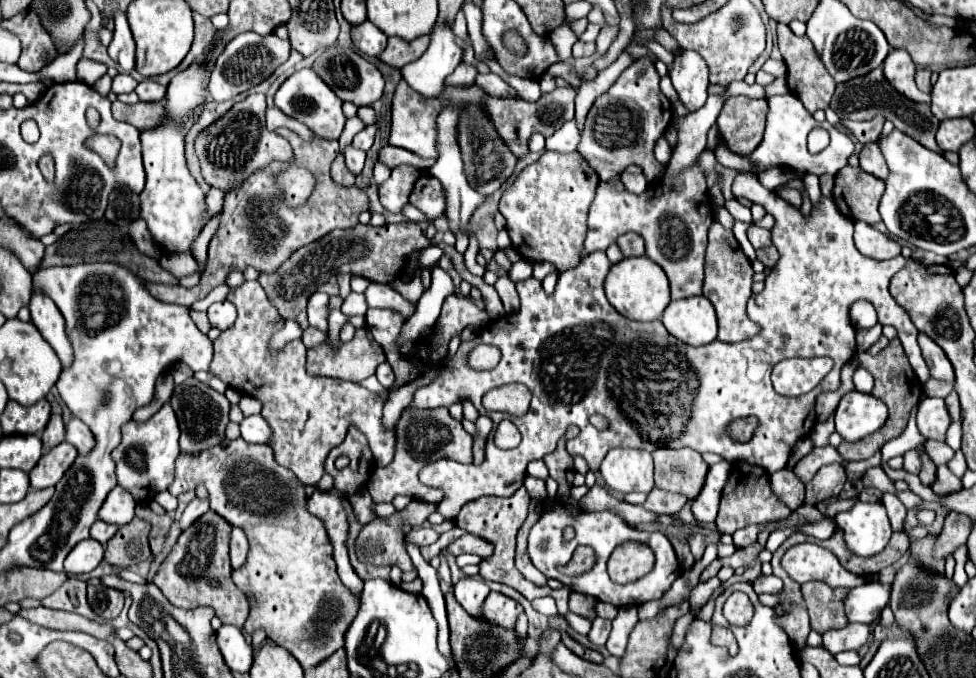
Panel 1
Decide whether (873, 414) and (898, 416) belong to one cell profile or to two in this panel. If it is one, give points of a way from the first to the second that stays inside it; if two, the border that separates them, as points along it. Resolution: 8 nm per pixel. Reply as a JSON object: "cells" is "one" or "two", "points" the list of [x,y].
{"cells":"two","points":[[843,442],[857,442],[859,439],[863,439],[863,437],[878,431],[885,424],[887,418],[886,405],[871,394]]}

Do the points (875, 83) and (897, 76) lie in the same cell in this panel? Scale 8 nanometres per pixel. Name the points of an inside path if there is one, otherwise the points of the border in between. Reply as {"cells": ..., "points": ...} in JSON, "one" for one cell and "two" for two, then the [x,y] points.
{"cells":"two","points":[[882,68],[885,79],[895,88],[895,91],[898,91],[912,102],[930,104]]}

